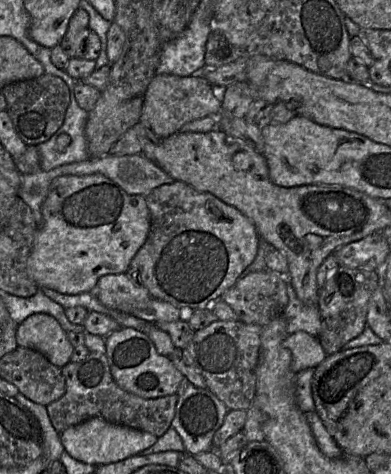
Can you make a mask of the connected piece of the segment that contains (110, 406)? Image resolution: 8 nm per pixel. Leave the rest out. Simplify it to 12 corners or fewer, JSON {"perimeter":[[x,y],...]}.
{"perimeter":[[106,354],[61,368],[46,406],[59,434],[93,417],[158,438],[177,395],[145,399],[113,380]]}

